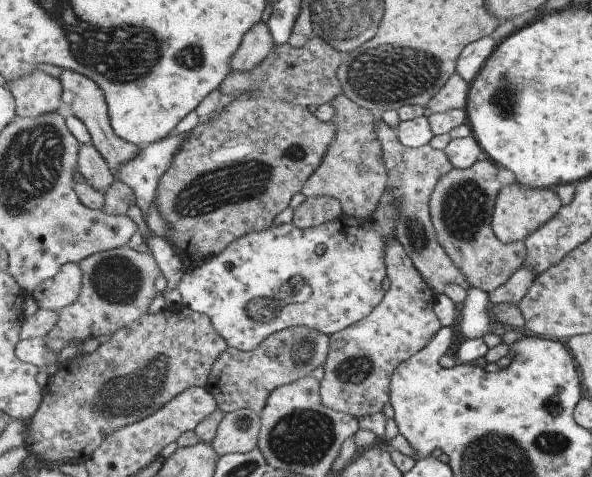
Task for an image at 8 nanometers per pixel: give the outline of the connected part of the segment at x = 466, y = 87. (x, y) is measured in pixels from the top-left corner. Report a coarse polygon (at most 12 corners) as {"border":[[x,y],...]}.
{"border":[[457,72],[427,108],[464,109],[471,84]]}

